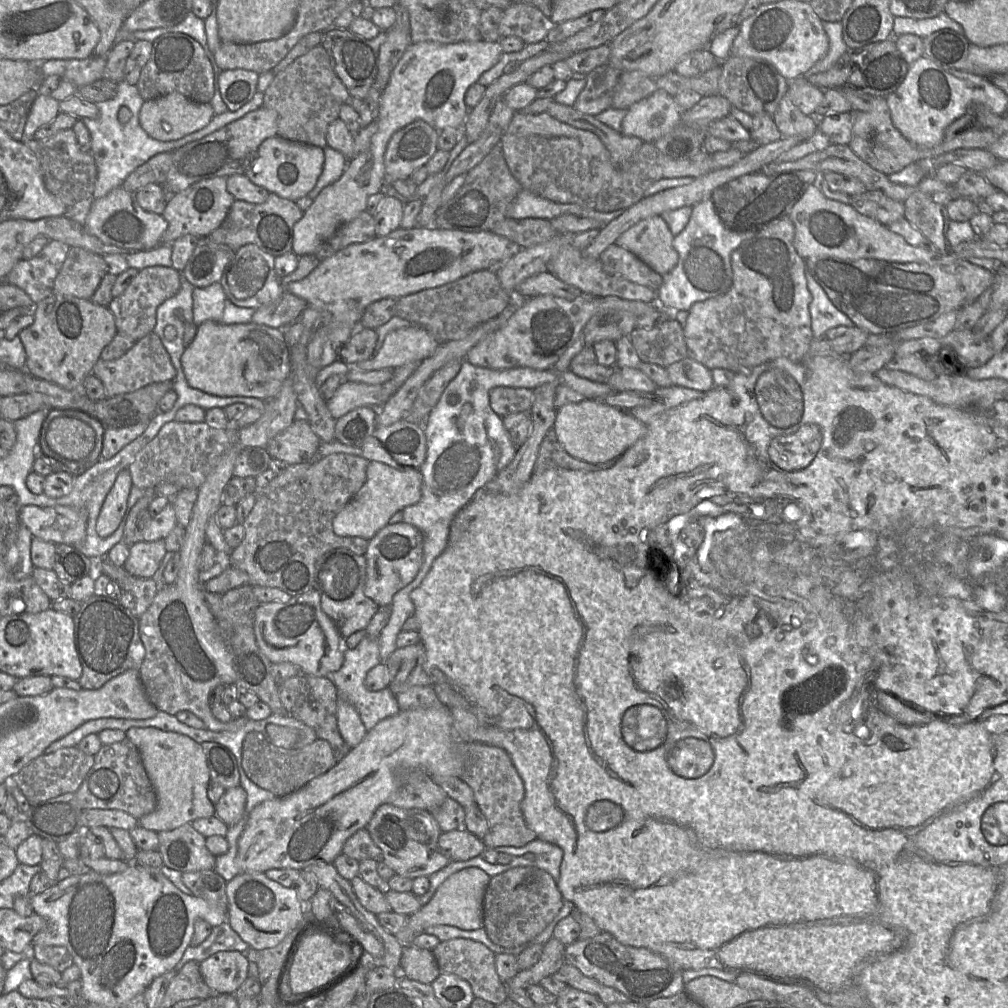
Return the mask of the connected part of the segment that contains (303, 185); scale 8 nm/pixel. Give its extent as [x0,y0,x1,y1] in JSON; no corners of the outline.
[245,136,325,202]

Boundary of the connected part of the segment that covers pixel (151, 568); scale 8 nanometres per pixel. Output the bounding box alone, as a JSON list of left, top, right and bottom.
[123,540,167,578]

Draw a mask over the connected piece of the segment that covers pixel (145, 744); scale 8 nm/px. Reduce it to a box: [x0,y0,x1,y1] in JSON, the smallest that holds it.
[125,727,216,833]

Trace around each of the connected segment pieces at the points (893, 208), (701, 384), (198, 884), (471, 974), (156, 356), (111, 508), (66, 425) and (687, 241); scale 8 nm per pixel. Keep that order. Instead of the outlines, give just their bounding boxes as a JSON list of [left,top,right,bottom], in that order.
[[850,190,905,225],[666,358,714,393],[182,870,228,912],[432,938,509,1006],[92,331,176,397],[96,469,132,537],[39,410,104,477],[656,198,755,311]]

